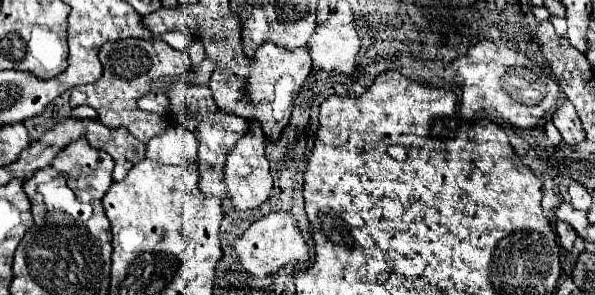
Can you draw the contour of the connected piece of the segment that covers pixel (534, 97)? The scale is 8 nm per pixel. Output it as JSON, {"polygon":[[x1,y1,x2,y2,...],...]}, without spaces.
{"polygon":[[488,40,470,46,466,56,454,60,454,68,458,70,462,84,464,84,462,102,460,102,460,112,464,118,472,118,474,114,478,114,482,110,492,110,502,120,510,122,512,126,516,126,520,130,532,130,536,126,546,124,546,120,554,112,554,106,558,106,558,102,562,102,562,98,564,98,564,94,554,78,554,72,550,70,550,62,546,62,546,56,544,56,544,62,536,62,518,50,512,50,508,46,500,46,500,44,494,44]]}

